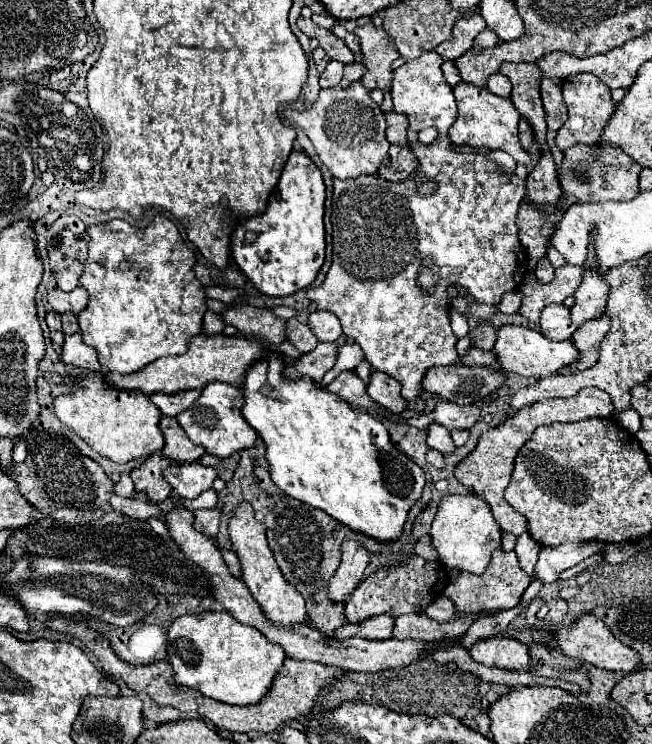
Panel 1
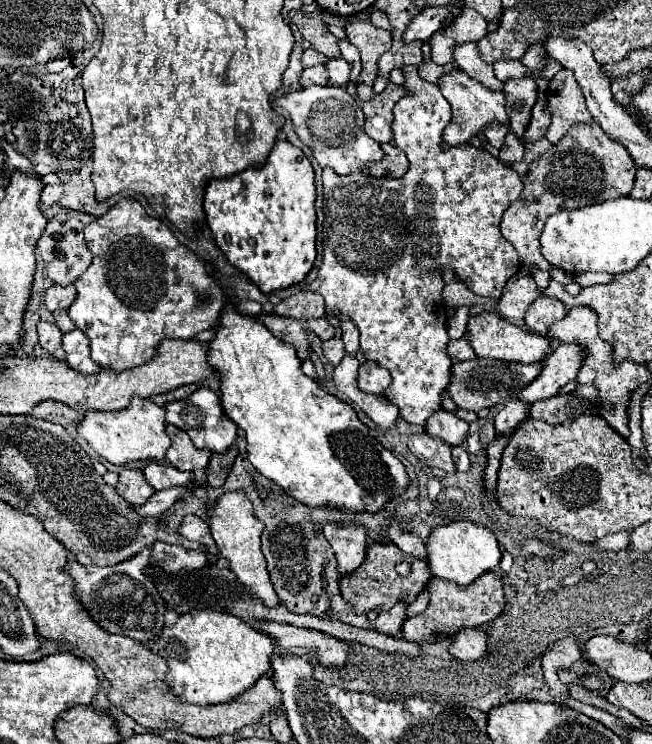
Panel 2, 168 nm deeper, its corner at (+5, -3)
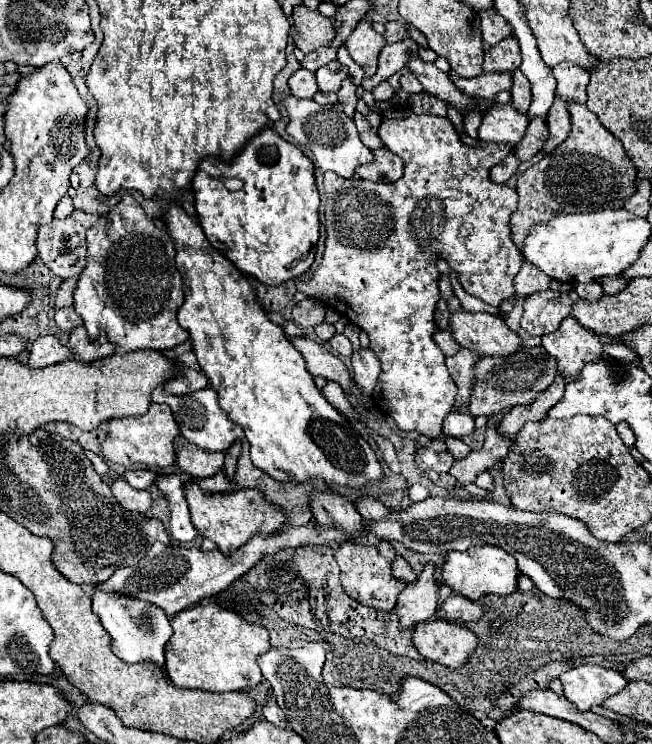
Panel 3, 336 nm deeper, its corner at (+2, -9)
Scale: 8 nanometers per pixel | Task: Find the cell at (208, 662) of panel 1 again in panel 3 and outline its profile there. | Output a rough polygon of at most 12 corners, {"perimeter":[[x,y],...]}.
{"perimeter":[[212,603],[170,623],[176,687],[230,693],[262,681],[264,627]]}

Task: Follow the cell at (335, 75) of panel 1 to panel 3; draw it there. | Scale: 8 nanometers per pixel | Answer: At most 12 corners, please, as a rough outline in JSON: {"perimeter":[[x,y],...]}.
{"perimeter":[[298,69],[288,79],[290,91],[300,99],[318,93],[316,75]]}

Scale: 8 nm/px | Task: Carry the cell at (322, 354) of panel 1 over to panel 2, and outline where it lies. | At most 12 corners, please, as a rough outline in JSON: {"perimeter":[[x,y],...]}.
{"perimeter":[[331,337],[323,343],[323,353],[331,365],[345,357],[343,339]]}

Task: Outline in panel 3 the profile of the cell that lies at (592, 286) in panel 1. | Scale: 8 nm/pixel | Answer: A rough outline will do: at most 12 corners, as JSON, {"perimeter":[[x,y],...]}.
{"perimeter":[[566,317],[542,347],[578,379],[584,365],[610,359],[602,339]]}

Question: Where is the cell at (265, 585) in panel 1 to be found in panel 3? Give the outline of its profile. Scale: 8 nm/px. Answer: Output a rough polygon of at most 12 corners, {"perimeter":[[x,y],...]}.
{"perimeter":[[184,487],[192,523],[224,555],[286,521],[256,489]]}

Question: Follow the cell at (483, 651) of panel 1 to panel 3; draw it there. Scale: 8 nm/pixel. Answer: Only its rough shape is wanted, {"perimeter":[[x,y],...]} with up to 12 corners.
{"perimeter":[[442,619],[416,625],[414,647],[450,669],[462,667],[478,637]]}

